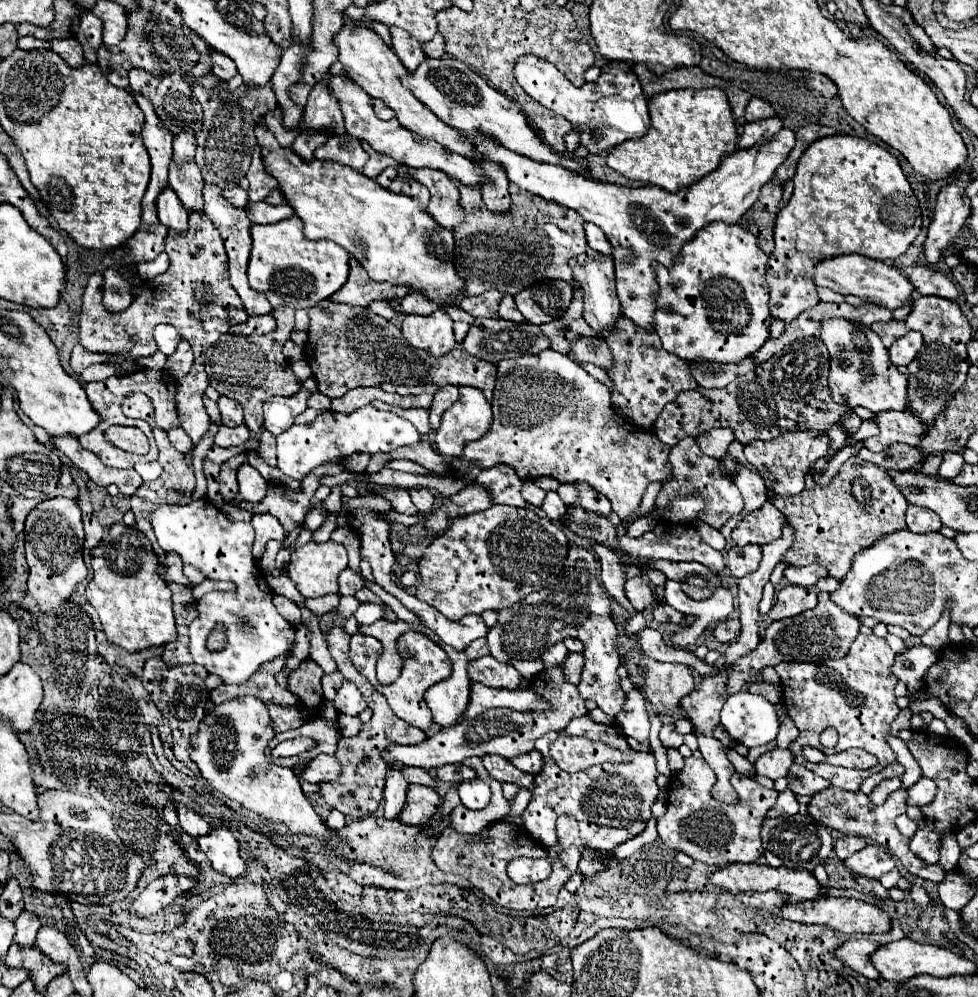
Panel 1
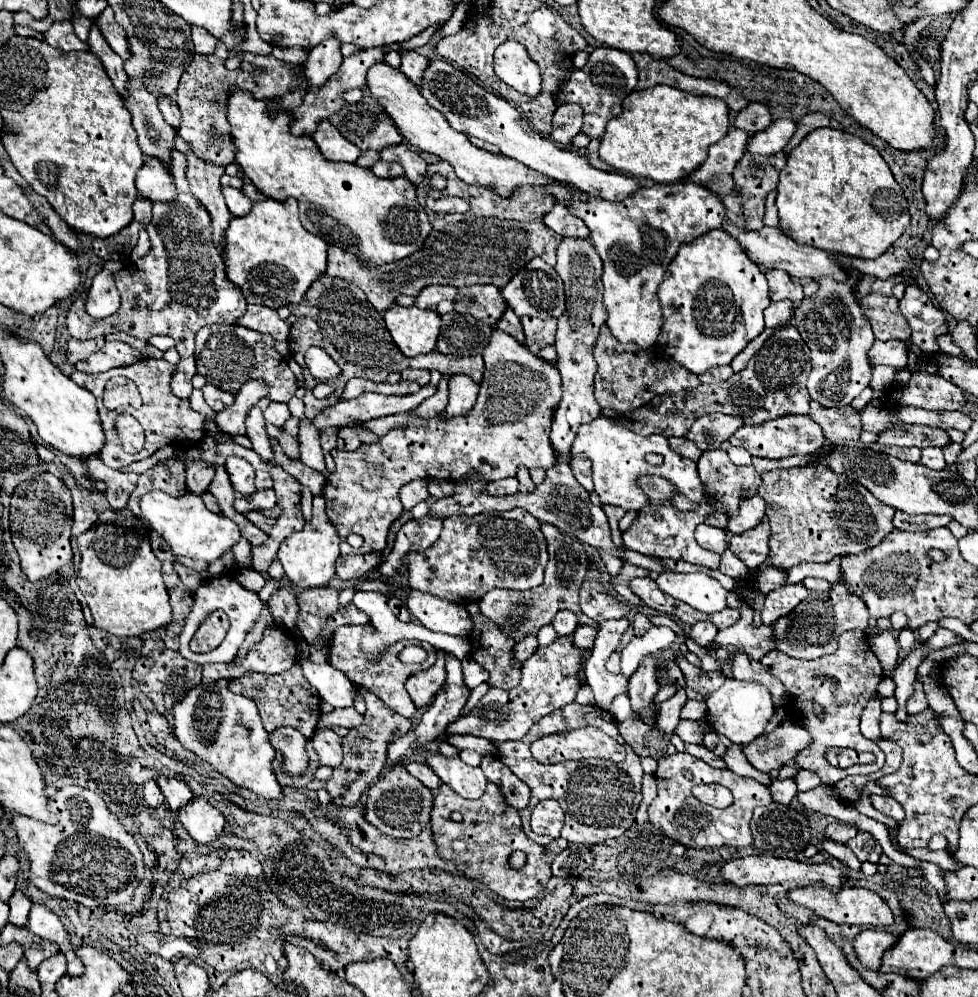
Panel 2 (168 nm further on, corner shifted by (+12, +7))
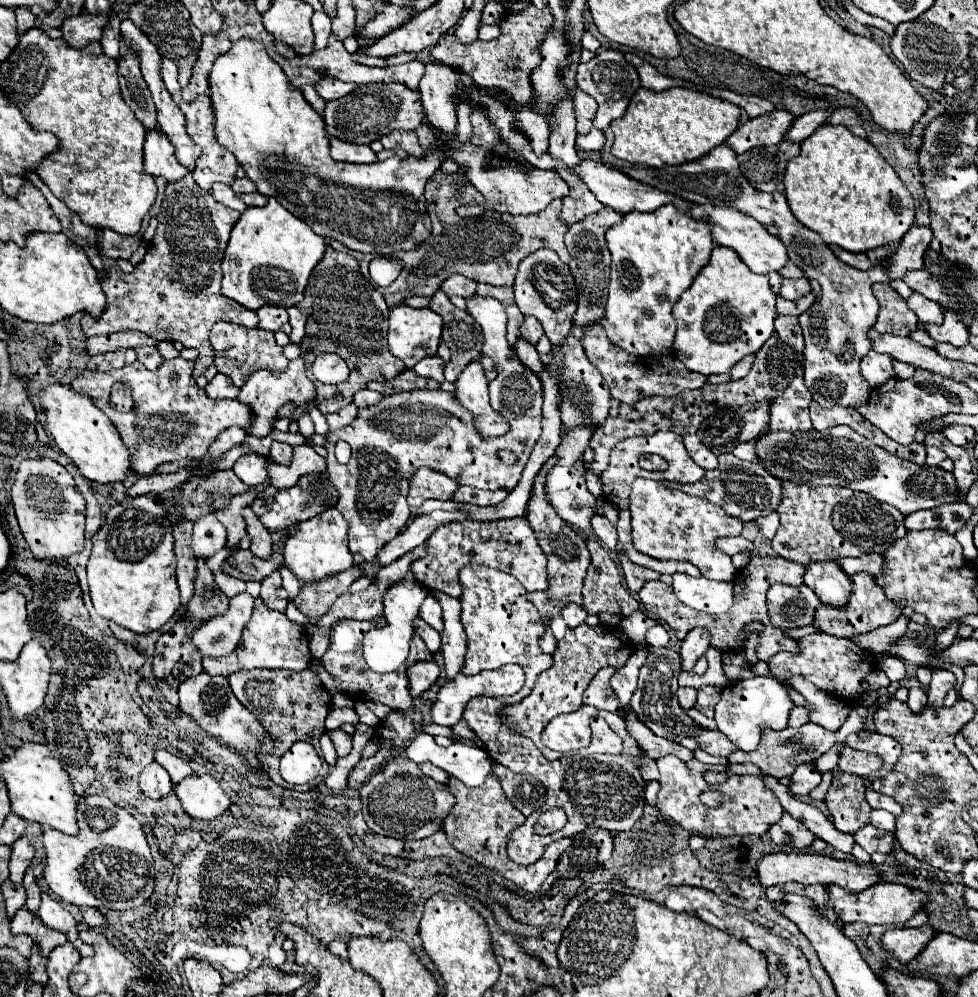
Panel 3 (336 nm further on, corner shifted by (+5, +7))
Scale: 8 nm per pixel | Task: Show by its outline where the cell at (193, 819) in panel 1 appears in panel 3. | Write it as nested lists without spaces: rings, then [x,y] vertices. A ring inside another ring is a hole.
[[[155,750],[155,760],[169,772],[173,784],[179,784],[181,780],[185,780],[185,776],[193,776],[193,770],[189,768],[189,764],[183,758],[169,754],[167,750]]]

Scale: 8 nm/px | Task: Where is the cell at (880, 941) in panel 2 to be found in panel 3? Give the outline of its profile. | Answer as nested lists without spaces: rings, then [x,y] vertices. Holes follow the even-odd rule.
[[[927,924],[919,928],[893,928],[881,936],[881,946],[901,964],[907,964],[925,948],[933,934],[935,930]]]

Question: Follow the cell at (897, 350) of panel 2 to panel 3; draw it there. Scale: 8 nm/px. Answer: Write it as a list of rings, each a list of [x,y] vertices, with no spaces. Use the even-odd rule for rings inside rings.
[[[869,352],[863,360],[861,360],[861,374],[865,376],[865,380],[873,386],[879,388],[881,384],[885,384],[887,380],[891,380],[893,374],[893,360],[891,356],[885,356],[881,352]]]

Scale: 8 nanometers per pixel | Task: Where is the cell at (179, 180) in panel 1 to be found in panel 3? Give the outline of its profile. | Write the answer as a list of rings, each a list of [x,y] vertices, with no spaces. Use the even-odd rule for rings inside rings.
[[[127,54],[119,60],[119,84],[123,100],[135,112],[135,118],[147,130],[157,130],[157,110],[153,98],[149,96],[149,88],[141,76],[137,56]]]

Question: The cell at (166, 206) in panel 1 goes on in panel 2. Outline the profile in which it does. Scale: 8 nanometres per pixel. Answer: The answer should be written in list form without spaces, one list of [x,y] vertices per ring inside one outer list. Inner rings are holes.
[[[144,156],[144,166],[136,174],[136,188],[142,198],[150,198],[152,202],[172,202],[176,196],[172,174],[154,156]]]

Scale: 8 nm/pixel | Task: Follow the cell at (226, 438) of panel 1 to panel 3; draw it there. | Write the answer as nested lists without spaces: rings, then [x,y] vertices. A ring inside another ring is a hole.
[[[301,358],[291,360],[285,372],[277,372],[277,370],[259,370],[255,374],[249,376],[249,380],[245,382],[245,386],[241,388],[239,400],[243,404],[249,404],[249,408],[253,408],[253,424],[249,424],[247,434],[255,436],[255,438],[265,438],[271,434],[271,420],[275,418],[279,406],[283,406],[285,402],[293,400],[297,406],[303,406],[305,402],[313,400],[315,396],[315,386],[313,382],[305,376],[305,362]]]

